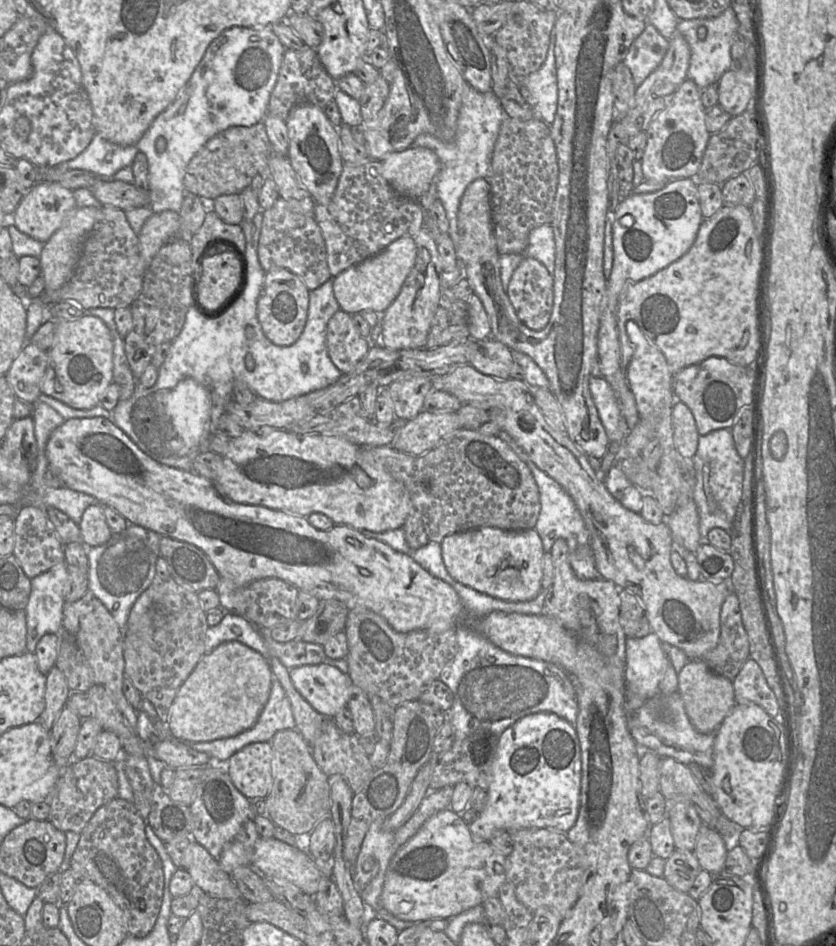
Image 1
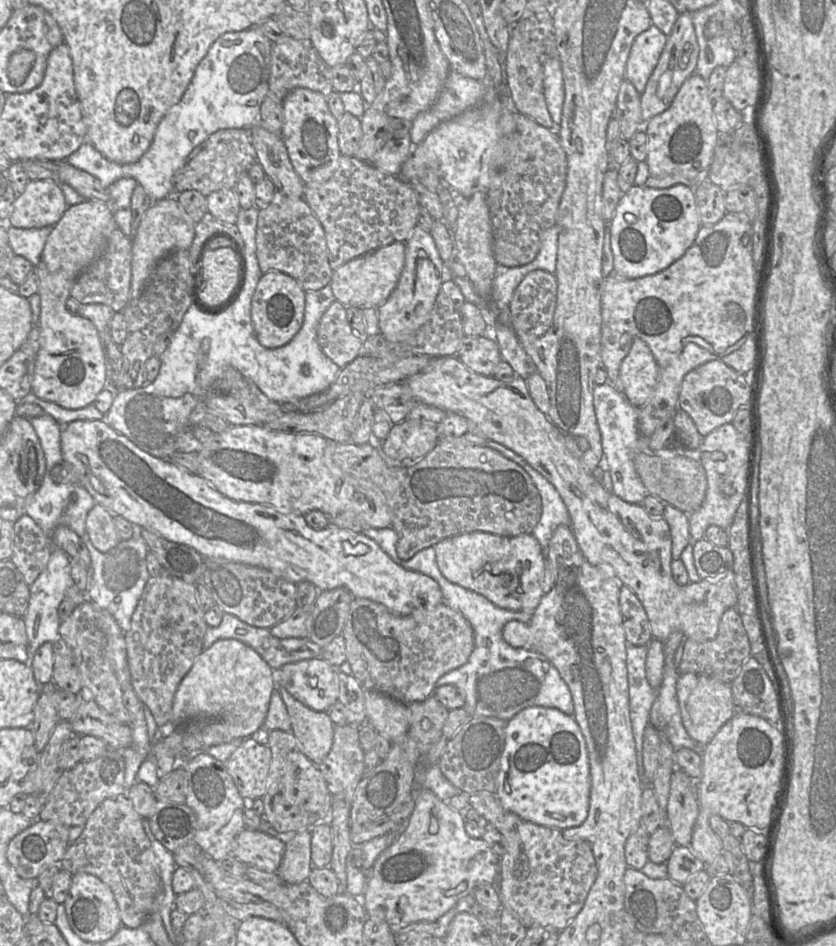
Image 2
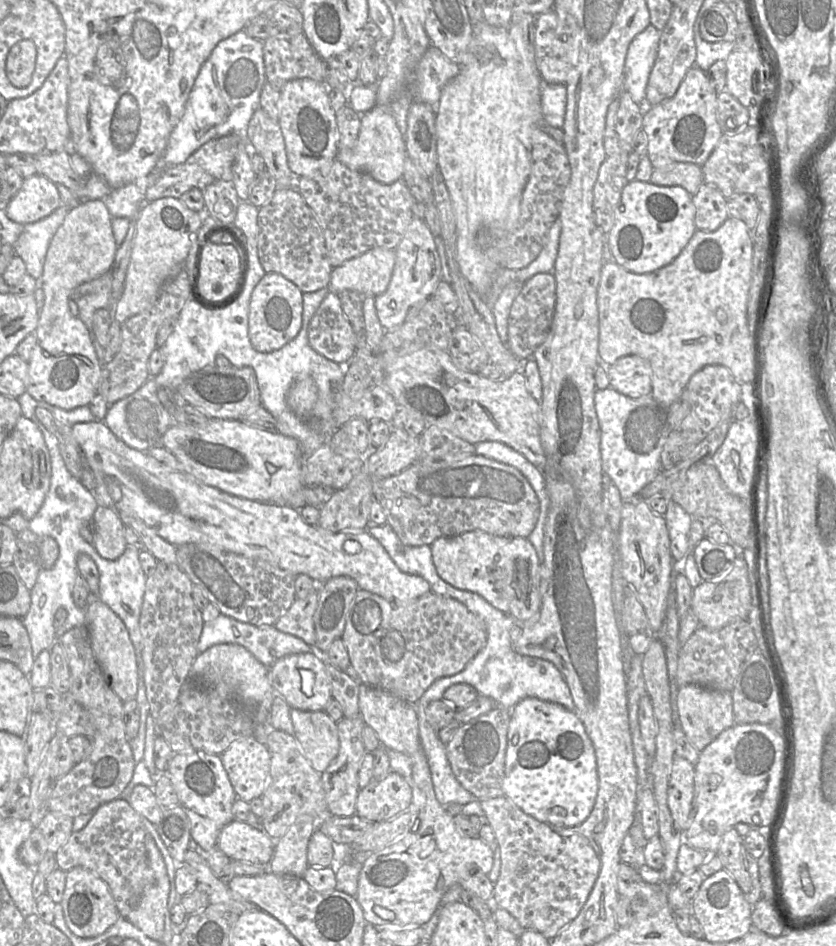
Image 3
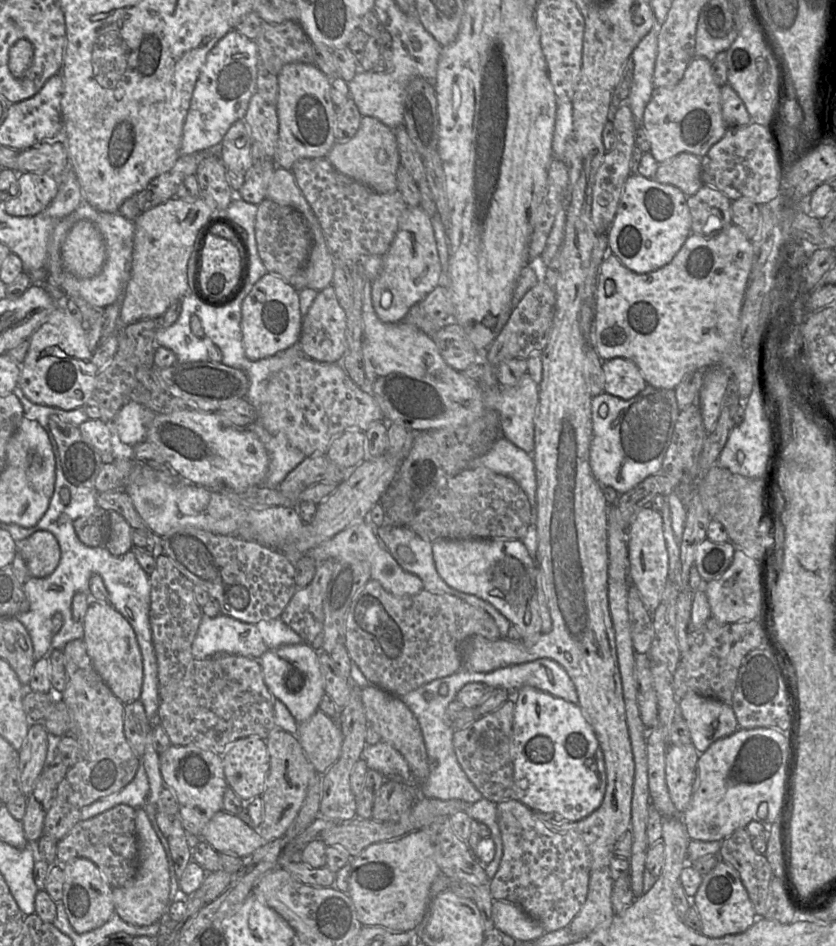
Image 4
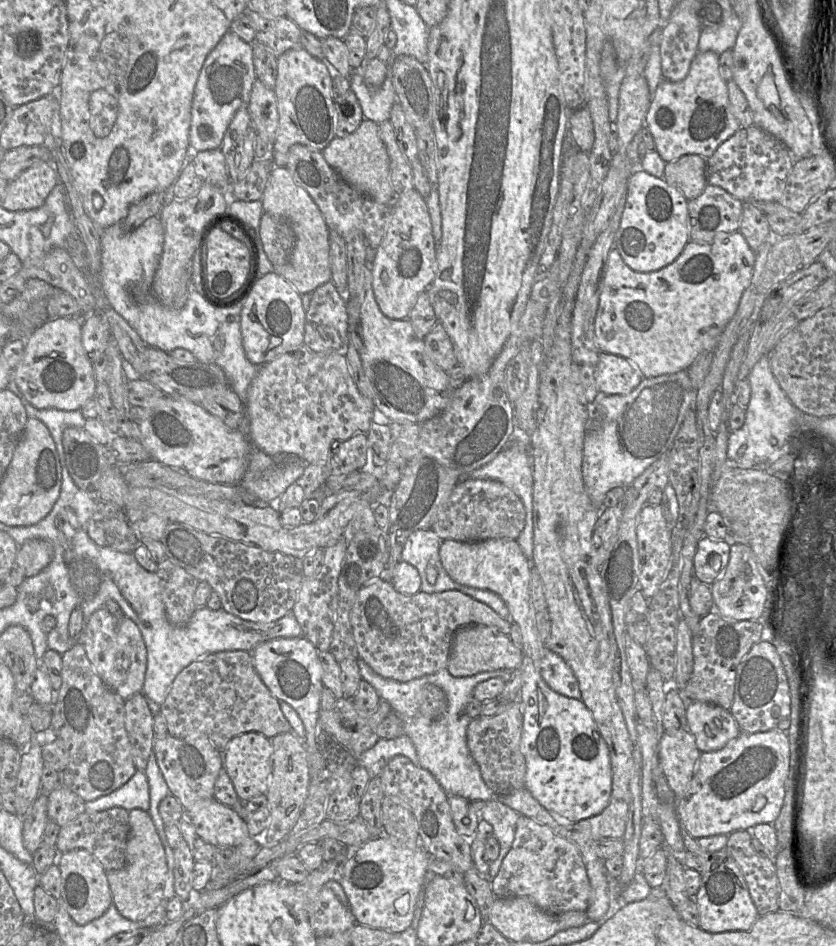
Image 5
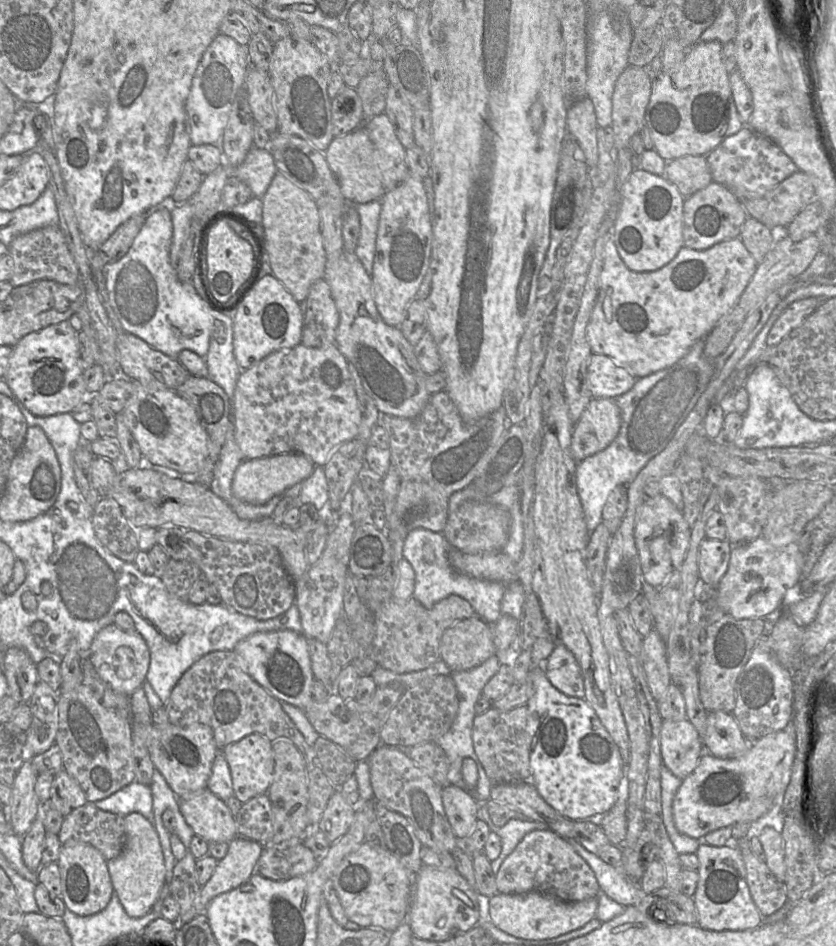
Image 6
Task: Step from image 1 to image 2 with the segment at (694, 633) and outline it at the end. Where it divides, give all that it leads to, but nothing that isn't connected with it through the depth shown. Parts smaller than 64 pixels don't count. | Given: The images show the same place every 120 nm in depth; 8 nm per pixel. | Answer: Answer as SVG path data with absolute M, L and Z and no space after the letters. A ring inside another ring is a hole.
M446 356L432 358L421 372L404 382L416 402L441 408L447 413L461 414L480 435L516 452L554 485L567 507L570 526L582 554L589 564L608 567L622 585L635 593L647 613L653 639L665 642L674 631L682 631L686 638L697 642L715 639L722 615L727 609L737 605L734 572L728 571L713 580L677 584L671 571L672 538L667 521L664 518L652 518L642 504L625 502L604 489L602 483L568 451L564 437L547 414L537 408L530 397L526 379L516 376L511 381L501 381L469 370L457 356Z

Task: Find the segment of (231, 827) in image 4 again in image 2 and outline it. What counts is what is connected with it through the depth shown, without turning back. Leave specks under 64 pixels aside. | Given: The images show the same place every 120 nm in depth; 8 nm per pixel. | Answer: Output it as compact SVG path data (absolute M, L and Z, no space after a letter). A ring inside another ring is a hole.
M245 828L233 843L233 856L247 866L277 873L285 851L285 842L259 830Z

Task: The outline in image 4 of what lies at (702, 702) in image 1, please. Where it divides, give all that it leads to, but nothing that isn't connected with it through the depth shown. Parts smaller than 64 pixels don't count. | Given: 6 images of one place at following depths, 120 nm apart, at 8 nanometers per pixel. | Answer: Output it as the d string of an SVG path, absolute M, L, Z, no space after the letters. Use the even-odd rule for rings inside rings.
M688 693L679 700L679 706L692 744L699 754L703 754L715 741L739 729L731 704Z

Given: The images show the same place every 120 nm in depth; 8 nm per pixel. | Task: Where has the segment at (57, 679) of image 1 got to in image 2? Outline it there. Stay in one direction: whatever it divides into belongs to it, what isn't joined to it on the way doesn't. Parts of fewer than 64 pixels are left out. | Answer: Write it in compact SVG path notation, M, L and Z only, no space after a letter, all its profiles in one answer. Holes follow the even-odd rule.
M50 682L42 685L41 694L34 706L34 719L29 727L35 738L35 747L42 753L50 739L51 733L60 721L56 707L52 703L52 694L57 686Z

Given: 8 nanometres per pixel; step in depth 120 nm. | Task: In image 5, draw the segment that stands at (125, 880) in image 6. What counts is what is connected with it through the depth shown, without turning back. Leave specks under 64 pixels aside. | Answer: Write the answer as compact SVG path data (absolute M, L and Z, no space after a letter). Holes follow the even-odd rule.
M129 811L130 834L126 847L126 864L122 869L107 871L112 902L128 920L147 918L161 903L167 880L167 860L164 847L148 811Z

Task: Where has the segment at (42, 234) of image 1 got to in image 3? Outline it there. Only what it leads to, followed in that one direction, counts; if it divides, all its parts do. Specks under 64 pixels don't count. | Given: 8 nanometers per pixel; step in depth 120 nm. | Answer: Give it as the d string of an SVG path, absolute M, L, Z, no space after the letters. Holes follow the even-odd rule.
M37 173L23 180L5 212L10 220L24 225L49 216L60 205L61 198L56 184Z

